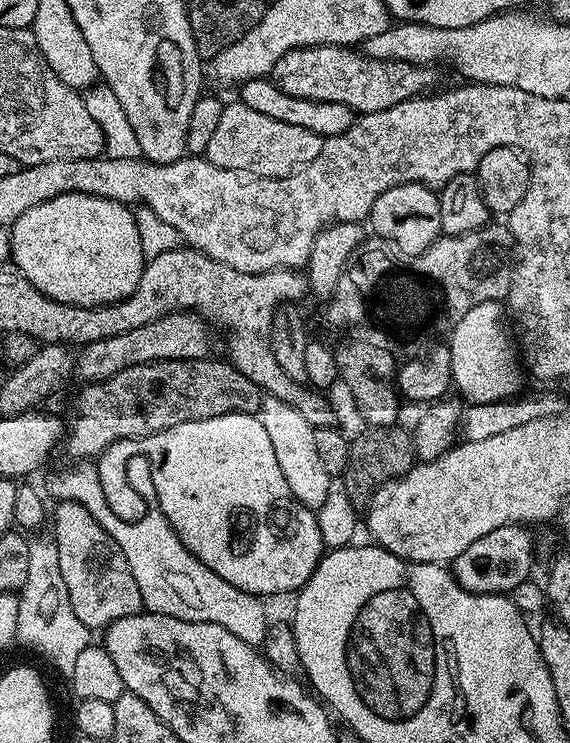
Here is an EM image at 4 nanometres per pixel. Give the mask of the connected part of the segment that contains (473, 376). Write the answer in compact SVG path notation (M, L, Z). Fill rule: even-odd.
M501 301L478 302L478 306L470 306L470 310L466 310L466 314L461 315L461 320L450 329L452 383L455 391L460 391L472 404L499 404L521 395L520 383L524 380L520 373L522 364L518 359L517 346L508 342L508 321L503 317L504 312L505 305Z

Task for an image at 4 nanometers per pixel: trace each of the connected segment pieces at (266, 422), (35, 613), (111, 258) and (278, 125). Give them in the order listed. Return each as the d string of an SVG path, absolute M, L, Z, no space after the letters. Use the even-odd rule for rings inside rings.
M269 395L261 399L258 415L266 434L270 434L278 466L286 477L286 486L290 486L294 498L298 498L302 506L318 510L322 502L326 502L328 493L333 491L334 480L328 476L321 459L318 458L317 445L314 442L315 428L310 422L306 422L306 418L302 418L302 414L298 414L298 410L294 410L294 406Z
M51 535L36 536L28 540L30 570L26 582L18 591L18 624L16 640L26 647L33 648L40 656L45 656L64 678L74 674L78 654L86 650L90 643L90 629L78 622L74 606L70 606L70 594L58 570L58 546Z
M81 192L58 194L58 198L50 198L38 206L30 206L30 210L22 214L22 218L12 223L10 231L11 263L33 286L42 290L42 294L58 302L93 308L99 304L125 300L130 294L134 294L134 290L138 290L146 261L142 254L142 242L138 242L136 212L127 204Z
M239 102L225 103L222 119L215 133L210 137L210 146L206 158L222 170L238 170L255 176L278 178L296 172L302 166L314 162L322 154L325 137L314 134L314 130L305 130L302 126L290 126L287 122L278 122L267 114L258 114L250 106Z

